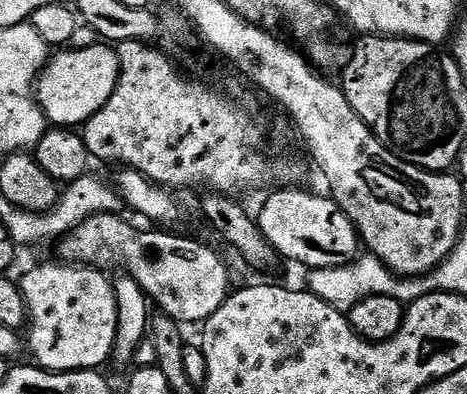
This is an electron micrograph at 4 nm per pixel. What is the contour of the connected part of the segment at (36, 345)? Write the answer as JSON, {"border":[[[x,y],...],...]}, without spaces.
{"border":[[[57,263],[58,265],[38,265],[35,269],[27,271],[23,277],[20,277],[20,288],[22,298],[26,304],[26,315],[28,318],[28,330],[30,329],[30,341],[28,337],[28,353],[32,358],[33,364],[39,369],[47,369],[49,373],[78,373],[82,369],[97,370],[98,365],[102,365],[107,360],[111,360],[114,351],[114,340],[116,339],[116,295],[114,287],[109,277],[103,270],[96,269],[88,265],[75,265],[73,263]]]}

